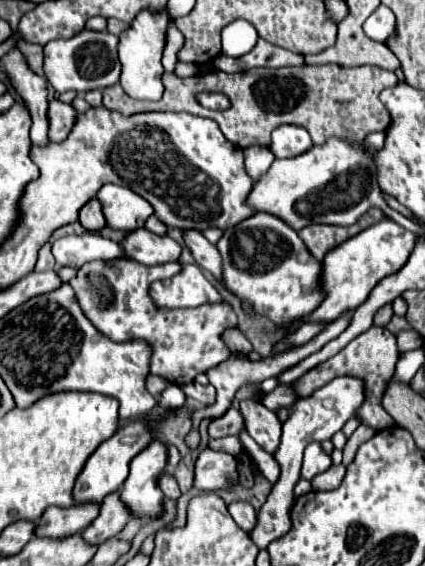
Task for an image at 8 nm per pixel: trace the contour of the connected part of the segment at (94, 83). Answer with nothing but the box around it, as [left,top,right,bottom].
[45,31,121,91]

